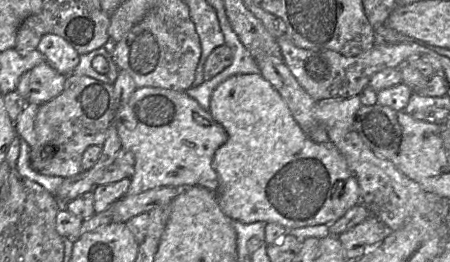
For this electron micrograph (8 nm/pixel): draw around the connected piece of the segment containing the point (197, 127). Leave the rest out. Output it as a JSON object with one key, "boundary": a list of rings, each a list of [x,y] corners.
{"boundary":[[[157,87],[137,88],[127,104],[117,110],[113,125],[122,149],[132,152],[135,158],[128,195],[137,195],[160,187],[185,189],[195,185],[206,186],[217,192],[217,173],[213,168],[213,157],[217,149],[227,141],[228,134],[210,112],[203,109],[186,92]]]}

